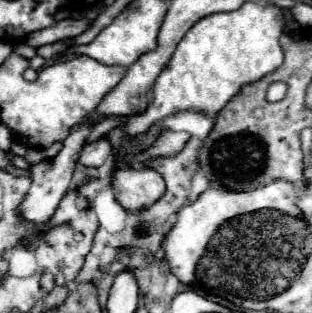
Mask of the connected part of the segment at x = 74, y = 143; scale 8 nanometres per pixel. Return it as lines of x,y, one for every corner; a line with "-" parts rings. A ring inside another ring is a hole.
78,126
78,128
74,128
68,134
68,138
64,140
64,148
60,150
60,154
56,158
44,160
44,162
40,162
40,164
36,164
36,166
30,168
32,186
26,192
26,196
22,198
22,202
20,202
18,210
16,210
18,212
18,218
22,222
28,222
32,226
38,226
38,224
46,224
54,216
54,212
56,212
62,196
68,190
68,184
70,184
70,178
72,178
72,172
74,172
74,166
76,166
76,154
80,152
80,146
84,146
86,136
88,136
88,130
90,130
90,126

